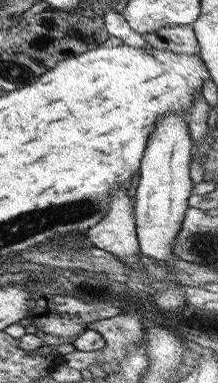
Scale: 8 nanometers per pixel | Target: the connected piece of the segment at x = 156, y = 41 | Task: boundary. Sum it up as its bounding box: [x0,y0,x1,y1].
[144,25,198,55]

